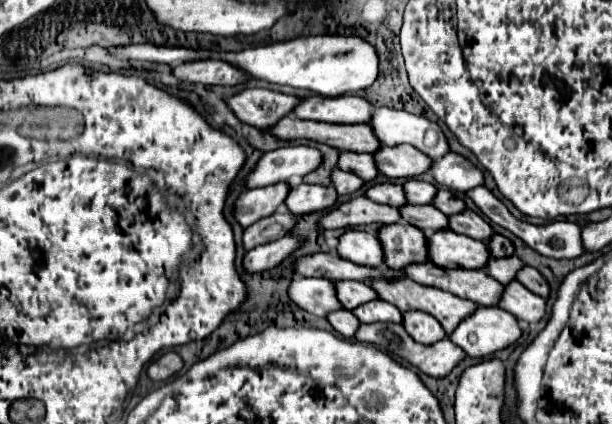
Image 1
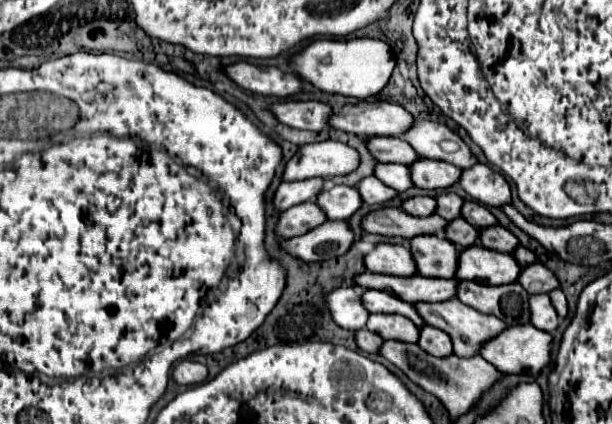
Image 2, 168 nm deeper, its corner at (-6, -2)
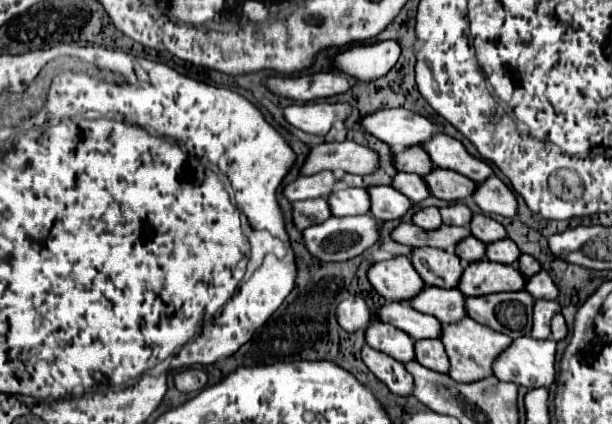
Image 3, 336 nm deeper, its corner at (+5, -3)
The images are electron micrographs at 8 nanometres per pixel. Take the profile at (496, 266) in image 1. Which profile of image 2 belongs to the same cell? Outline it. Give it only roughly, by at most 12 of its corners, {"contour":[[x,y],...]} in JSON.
{"contour":[[541,262],[523,268],[519,284],[529,294],[559,288]]}

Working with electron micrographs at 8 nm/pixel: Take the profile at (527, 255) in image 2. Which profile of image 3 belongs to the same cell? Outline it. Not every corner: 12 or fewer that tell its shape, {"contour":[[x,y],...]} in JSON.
{"contour":[[520,255],[518,269],[524,277],[538,273],[542,267],[534,257]]}

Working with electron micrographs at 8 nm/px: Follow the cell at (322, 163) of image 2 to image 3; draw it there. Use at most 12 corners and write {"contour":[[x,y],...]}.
{"contour":[[354,141],[310,147],[302,175],[376,171],[378,155]]}

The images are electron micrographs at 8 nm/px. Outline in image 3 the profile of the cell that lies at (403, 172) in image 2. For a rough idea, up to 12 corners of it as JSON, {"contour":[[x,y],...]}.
{"contour":[[396,173],[392,187],[414,203],[430,195],[424,179],[414,173]]}

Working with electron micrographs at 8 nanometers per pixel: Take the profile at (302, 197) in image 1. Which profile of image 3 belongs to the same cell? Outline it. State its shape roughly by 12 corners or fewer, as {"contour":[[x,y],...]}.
{"contour":[[338,189],[326,197],[334,217],[370,211],[366,189]]}

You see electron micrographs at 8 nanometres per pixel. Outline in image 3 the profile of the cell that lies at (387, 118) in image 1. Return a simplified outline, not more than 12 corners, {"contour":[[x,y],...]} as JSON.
{"contour":[[434,133],[422,147],[434,167],[452,169],[474,183],[492,175],[488,163],[464,145]]}

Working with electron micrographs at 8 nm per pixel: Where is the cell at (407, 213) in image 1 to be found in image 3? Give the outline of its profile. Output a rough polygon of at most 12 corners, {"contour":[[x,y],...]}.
{"contour":[[476,237],[456,245],[456,255],[464,261],[478,261],[484,257],[484,243]]}

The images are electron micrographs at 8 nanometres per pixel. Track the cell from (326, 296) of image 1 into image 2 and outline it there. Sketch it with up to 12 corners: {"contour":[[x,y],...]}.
{"contour":[[341,286],[327,304],[345,330],[365,328],[361,290]]}

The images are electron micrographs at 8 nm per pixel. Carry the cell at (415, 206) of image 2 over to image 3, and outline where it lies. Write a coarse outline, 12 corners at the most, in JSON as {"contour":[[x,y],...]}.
{"contour":[[422,207],[412,223],[422,229],[442,225],[436,207]]}

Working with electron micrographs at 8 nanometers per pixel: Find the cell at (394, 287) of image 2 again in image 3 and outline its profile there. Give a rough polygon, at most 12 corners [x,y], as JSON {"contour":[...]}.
{"contour":[[424,287],[408,305],[454,323],[466,315],[456,289]]}

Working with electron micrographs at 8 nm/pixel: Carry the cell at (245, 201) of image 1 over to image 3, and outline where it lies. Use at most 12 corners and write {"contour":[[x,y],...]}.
{"contour":[[332,171],[298,177],[284,187],[288,201],[328,197],[336,177]]}

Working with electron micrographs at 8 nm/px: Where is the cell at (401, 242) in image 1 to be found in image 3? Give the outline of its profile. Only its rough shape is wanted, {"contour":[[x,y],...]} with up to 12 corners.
{"contour":[[412,249],[426,285],[456,287],[462,263],[454,253]]}

